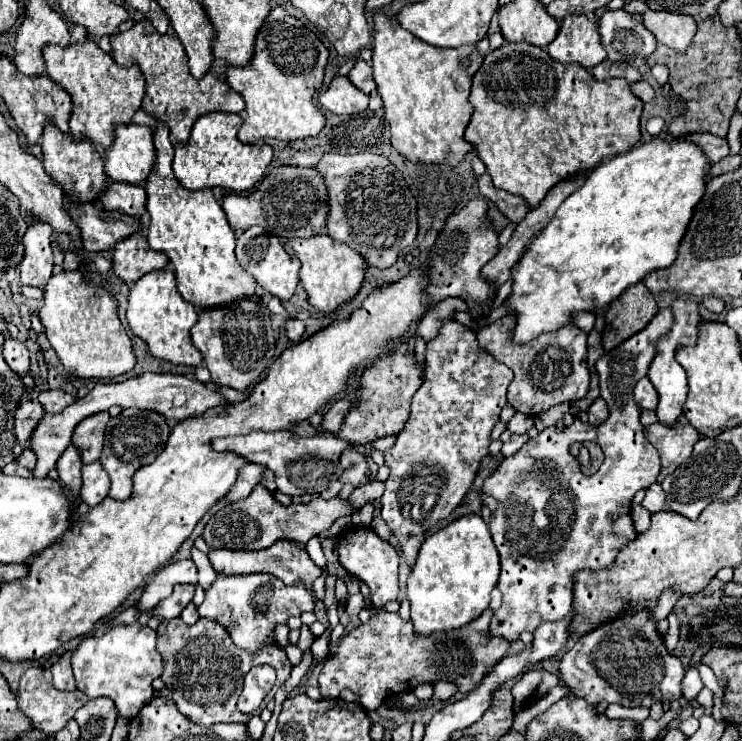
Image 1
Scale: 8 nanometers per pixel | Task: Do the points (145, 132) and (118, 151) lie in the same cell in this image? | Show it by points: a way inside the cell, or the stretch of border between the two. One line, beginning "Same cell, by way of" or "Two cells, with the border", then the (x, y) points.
Same cell, by way of (118, 143)

